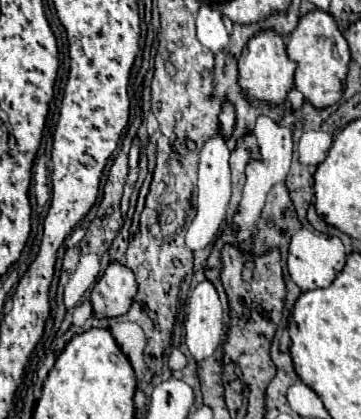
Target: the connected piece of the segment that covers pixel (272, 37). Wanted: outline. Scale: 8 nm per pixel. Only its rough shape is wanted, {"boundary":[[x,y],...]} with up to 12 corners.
{"boundary":[[273,30],[249,40],[239,86],[251,104],[283,106],[295,64]]}

